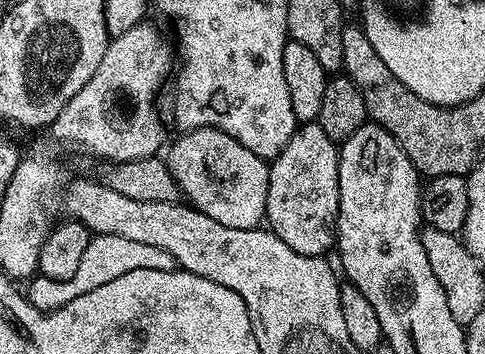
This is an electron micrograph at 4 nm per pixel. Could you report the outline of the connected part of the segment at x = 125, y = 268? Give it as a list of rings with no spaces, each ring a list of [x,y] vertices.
[[[95,234],[92,235],[89,246],[85,249],[85,254],[81,254],[81,263],[77,266],[73,278],[54,280],[36,275],[26,285],[25,295],[29,303],[37,306],[37,310],[52,312],[69,302],[73,302],[73,298],[81,298],[81,294],[89,294],[89,290],[97,290],[97,286],[105,286],[105,282],[113,282],[113,278],[121,278],[121,274],[129,274],[129,270],[174,272],[176,268],[174,258],[157,246],[145,246],[145,242],[133,242],[133,238],[121,238],[113,234],[105,234],[104,236]]]

